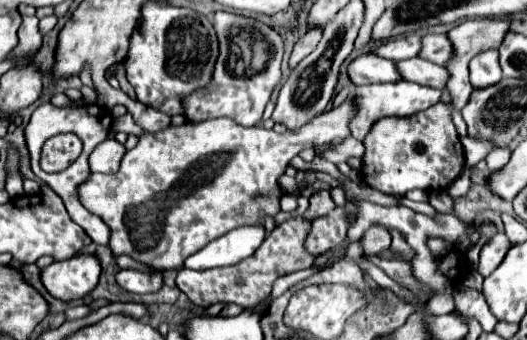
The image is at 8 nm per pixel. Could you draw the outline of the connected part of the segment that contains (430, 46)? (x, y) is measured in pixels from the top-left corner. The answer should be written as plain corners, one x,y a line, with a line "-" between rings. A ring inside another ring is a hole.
425,35
419,55
437,65
447,65
453,59
453,45
447,35

